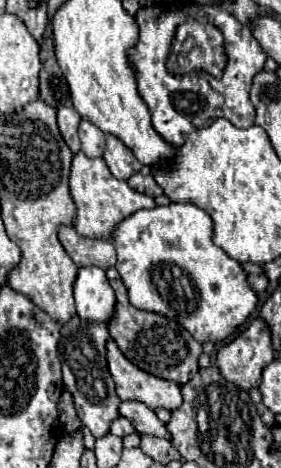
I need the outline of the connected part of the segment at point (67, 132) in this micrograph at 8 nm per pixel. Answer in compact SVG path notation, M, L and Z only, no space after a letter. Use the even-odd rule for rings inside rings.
M59 107L57 109L57 123L59 123L61 137L69 145L71 153L77 153L79 151L79 135L77 135L77 129L79 129L79 123L81 123L79 113L73 107Z

